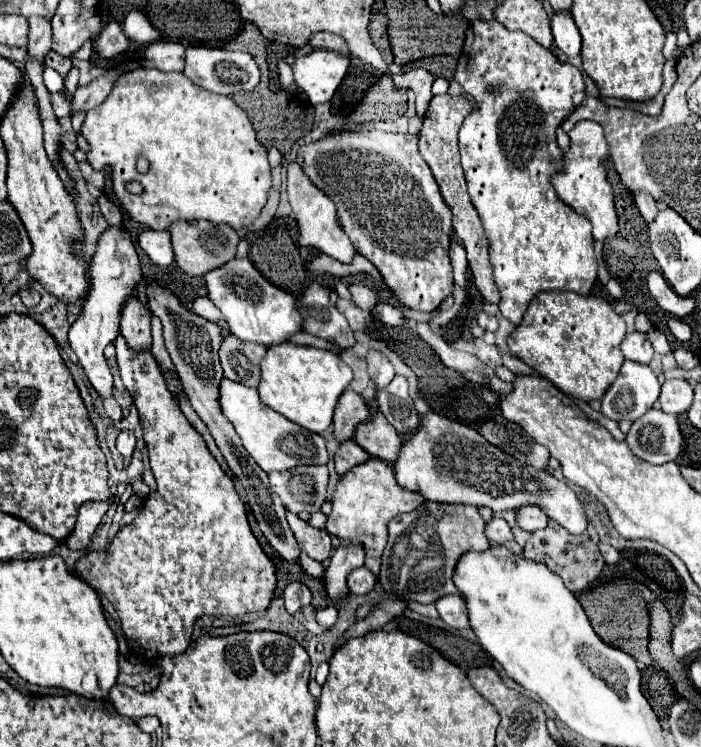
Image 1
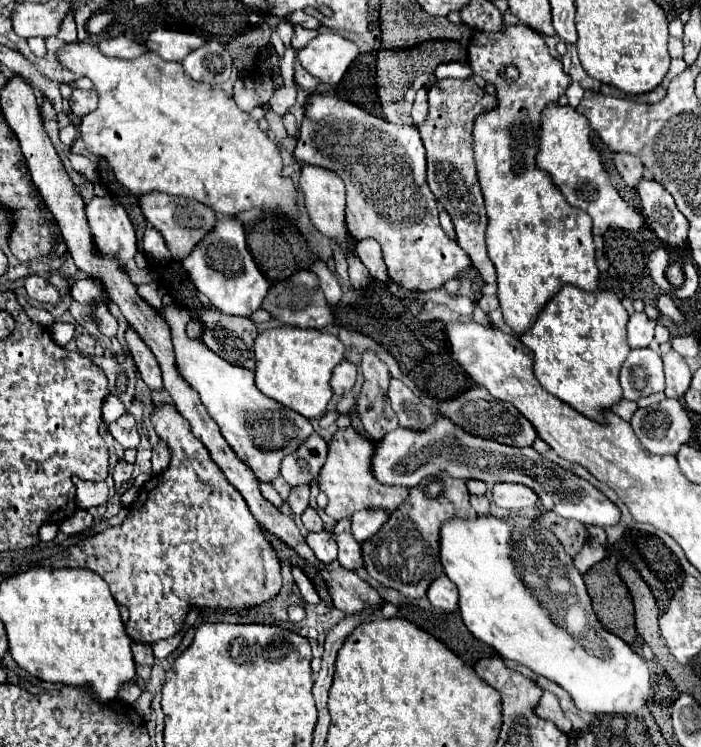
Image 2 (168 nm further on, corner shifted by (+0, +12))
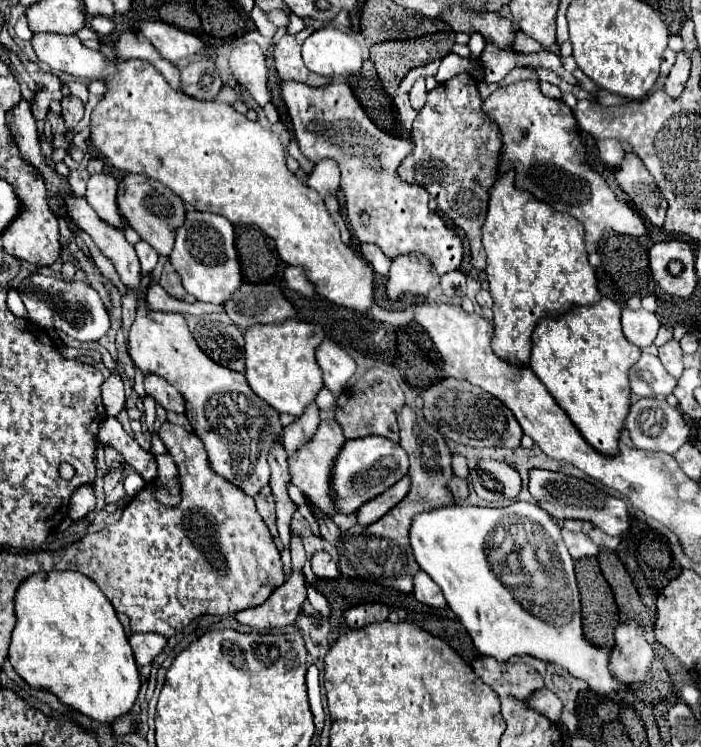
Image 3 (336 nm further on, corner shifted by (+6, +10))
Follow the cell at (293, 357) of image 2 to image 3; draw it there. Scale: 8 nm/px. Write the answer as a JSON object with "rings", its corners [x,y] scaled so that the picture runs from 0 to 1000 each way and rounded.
{"rings":[[[408,428],[405,434],[362,434],[348,447],[351,452],[351,509],[362,527],[394,549],[417,557],[431,557],[454,525],[459,522],[459,495],[451,487],[451,469],[465,452],[454,434],[431,428]]]}

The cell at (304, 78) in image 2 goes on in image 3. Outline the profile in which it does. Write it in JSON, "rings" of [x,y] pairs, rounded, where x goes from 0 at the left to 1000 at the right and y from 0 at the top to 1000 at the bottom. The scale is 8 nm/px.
{"rings":[[[437,35],[425,46],[405,46],[394,59],[394,94],[402,107],[422,107],[442,115],[465,115],[471,107],[459,102],[448,102],[445,96],[434,96],[434,86],[428,78],[431,56],[448,43],[445,35]]]}

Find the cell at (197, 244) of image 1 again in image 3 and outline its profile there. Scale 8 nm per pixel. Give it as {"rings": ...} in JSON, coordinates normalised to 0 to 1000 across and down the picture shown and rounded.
{"rings":[[[183,233],[168,252],[168,278],[203,321],[217,327],[228,343],[243,343],[243,335],[248,332],[248,313],[254,303],[262,300],[265,276],[243,252],[223,241],[217,246],[214,244],[217,241],[203,233]]]}

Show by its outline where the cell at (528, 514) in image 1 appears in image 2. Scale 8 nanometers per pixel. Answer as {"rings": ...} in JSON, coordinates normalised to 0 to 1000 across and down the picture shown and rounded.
{"rings":[[[710,645],[702,653],[702,667],[713,680],[722,683],[748,683],[750,677],[762,677],[767,664],[745,651],[745,648],[728,648],[728,645]]]}

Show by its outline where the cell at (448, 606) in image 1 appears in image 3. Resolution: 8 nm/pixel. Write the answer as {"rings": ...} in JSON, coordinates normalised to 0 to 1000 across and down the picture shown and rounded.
{"rings":[[[596,766],[591,771],[591,801],[616,814],[636,814],[631,790],[625,790],[625,782],[619,782],[619,776],[608,766]]]}

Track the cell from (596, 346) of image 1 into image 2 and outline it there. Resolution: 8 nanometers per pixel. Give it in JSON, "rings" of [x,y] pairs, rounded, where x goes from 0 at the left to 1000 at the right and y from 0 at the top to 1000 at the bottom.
{"rings":[[[807,380],[779,404],[762,436],[742,455],[762,471],[762,503],[785,527],[864,568],[862,552],[887,535],[882,503],[902,469],[893,458],[893,431],[896,418],[876,391],[833,391]]]}

